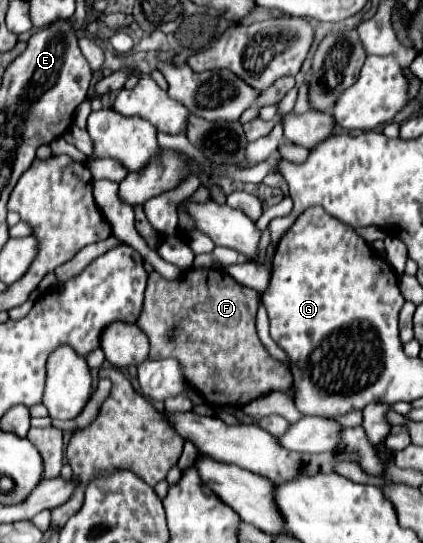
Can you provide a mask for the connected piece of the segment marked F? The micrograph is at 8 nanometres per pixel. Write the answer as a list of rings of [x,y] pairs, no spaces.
[[[191,267],[175,281],[151,273],[137,325],[149,337],[151,359],[179,359],[185,379],[211,407],[243,407],[273,391],[289,393],[293,387],[289,367],[271,357],[257,337],[257,303],[257,291],[237,285],[219,269]]]

